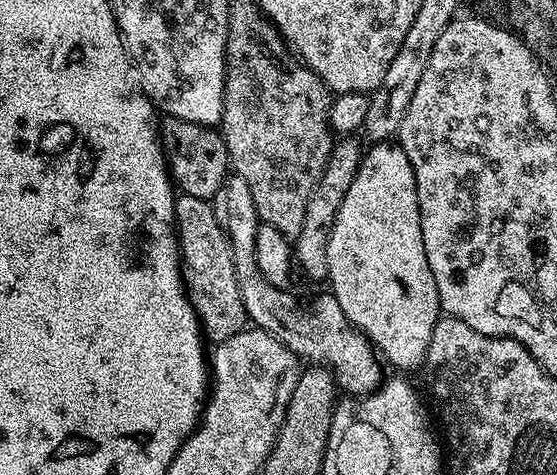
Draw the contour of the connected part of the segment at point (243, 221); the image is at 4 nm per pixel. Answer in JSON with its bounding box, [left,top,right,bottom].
[211,175,383,398]

